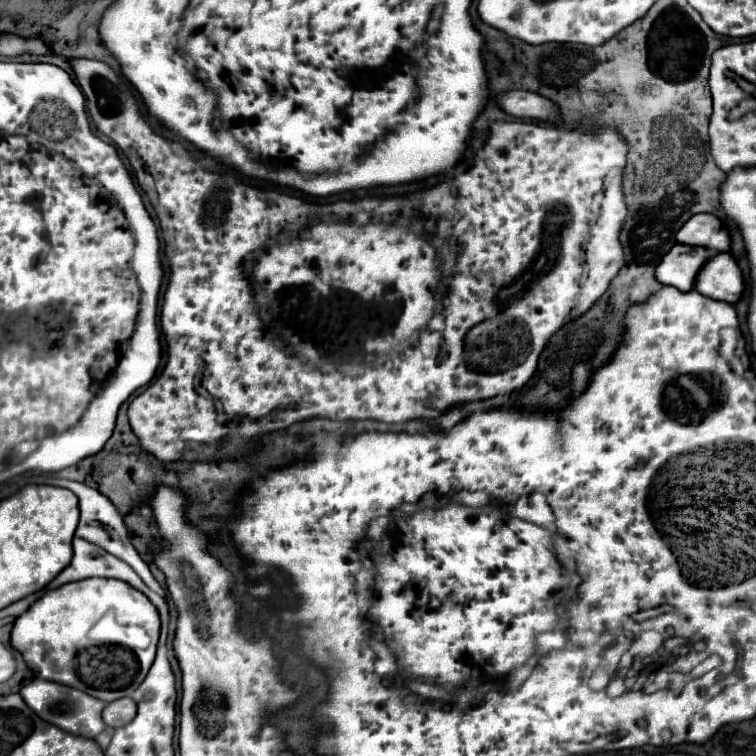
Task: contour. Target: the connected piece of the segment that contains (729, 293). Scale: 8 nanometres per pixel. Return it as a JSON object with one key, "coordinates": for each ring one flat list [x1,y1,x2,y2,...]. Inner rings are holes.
{"coordinates":[[716,253,696,277,696,291,724,303,736,303,746,289,746,281,730,253]]}

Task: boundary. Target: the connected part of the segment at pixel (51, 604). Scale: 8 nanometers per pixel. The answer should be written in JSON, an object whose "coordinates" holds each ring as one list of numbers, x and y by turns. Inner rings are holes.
{"coordinates":[[82,579,38,599,16,619,10,641,38,677,78,687,110,703,132,695,144,681,156,655,158,633,158,611,146,595,118,579],[106,615,112,617,112,635,100,633,100,641,88,639,88,631]]}

